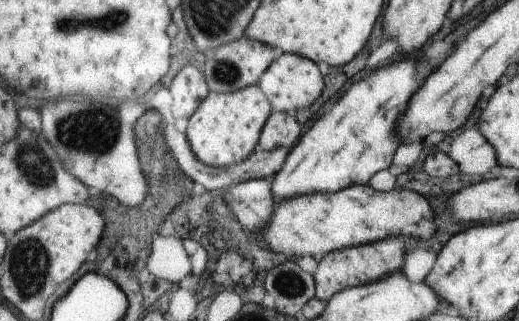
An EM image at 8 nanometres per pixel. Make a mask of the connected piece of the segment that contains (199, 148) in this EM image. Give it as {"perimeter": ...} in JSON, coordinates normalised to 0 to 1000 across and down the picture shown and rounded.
{"perimeter":[[[497,265],[451,290],[405,283],[380,349],[353,393],[368,467],[387,505],[416,526],[437,523],[468,505],[487,480],[526,343],[526,321]]]}

